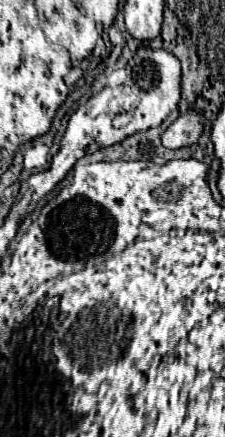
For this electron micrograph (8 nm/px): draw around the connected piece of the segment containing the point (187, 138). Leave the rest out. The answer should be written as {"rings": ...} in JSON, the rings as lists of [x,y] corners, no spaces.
{"rings":[[[189,108],[187,112],[183,112],[161,136],[163,146],[177,150],[177,148],[185,148],[185,146],[193,146],[197,144],[197,140],[203,134],[203,122],[201,122],[201,112],[195,108]]]}

